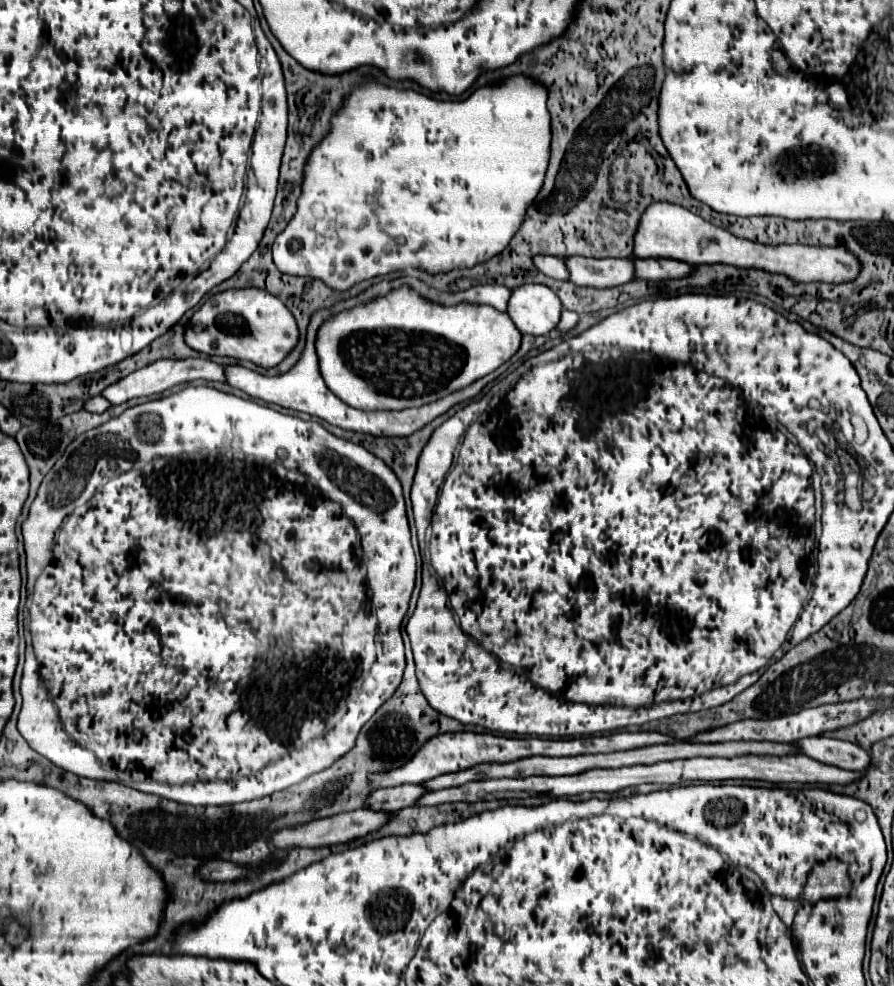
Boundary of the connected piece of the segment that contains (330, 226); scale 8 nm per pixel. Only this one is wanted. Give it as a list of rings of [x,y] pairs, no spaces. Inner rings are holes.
[[[524,76],[508,78],[496,88],[478,88],[470,98],[462,102],[440,102],[412,90],[404,92],[380,84],[366,84],[356,88],[348,96],[348,102],[344,104],[342,112],[332,120],[332,132],[318,144],[318,148],[312,150],[308,158],[308,164],[304,168],[302,198],[298,200],[300,210],[294,214],[284,232],[276,236],[272,246],[276,268],[284,274],[322,278],[328,286],[336,290],[348,290],[352,284],[360,280],[382,276],[408,266],[426,268],[428,272],[436,274],[436,272],[448,272],[458,266],[468,268],[488,260],[494,254],[500,254],[508,246],[518,226],[522,224],[526,208],[532,204],[544,182],[544,172],[548,166],[548,146],[550,146],[550,114],[546,108],[546,98],[548,98],[546,88],[534,84]],[[398,238],[402,238],[404,244],[400,244]]]

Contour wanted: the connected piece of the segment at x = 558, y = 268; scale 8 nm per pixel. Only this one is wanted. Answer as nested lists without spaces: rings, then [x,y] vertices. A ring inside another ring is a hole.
[[[538,254],[538,256],[534,258],[534,266],[536,266],[542,274],[546,274],[546,276],[550,276],[550,278],[556,278],[556,280],[566,280],[566,278],[568,278],[568,272],[566,272],[564,262],[562,262],[560,258],[556,258],[556,256]]]

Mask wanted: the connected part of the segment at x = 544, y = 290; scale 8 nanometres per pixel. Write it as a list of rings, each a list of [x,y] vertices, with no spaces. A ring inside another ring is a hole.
[[[524,284],[512,290],[508,316],[522,334],[548,334],[560,320],[562,304],[558,296],[542,284]]]

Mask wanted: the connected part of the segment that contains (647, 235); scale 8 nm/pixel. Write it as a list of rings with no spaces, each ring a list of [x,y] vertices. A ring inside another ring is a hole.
[[[654,202],[640,220],[634,238],[636,258],[674,258],[688,264],[732,264],[740,268],[762,268],[768,272],[786,274],[796,282],[848,282],[858,276],[860,264],[844,246],[764,246],[744,238],[736,238],[724,228],[718,228],[682,206]]]

